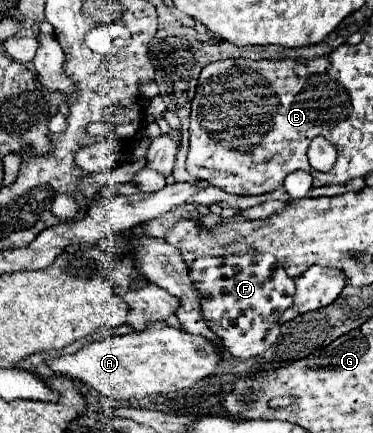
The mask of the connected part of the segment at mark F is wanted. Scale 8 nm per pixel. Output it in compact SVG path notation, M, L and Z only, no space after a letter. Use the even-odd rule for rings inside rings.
M271 256L197 258L191 268L193 286L201 294L201 308L209 328L223 340L231 356L241 360L269 350L279 336L279 318L291 306L295 284Z

